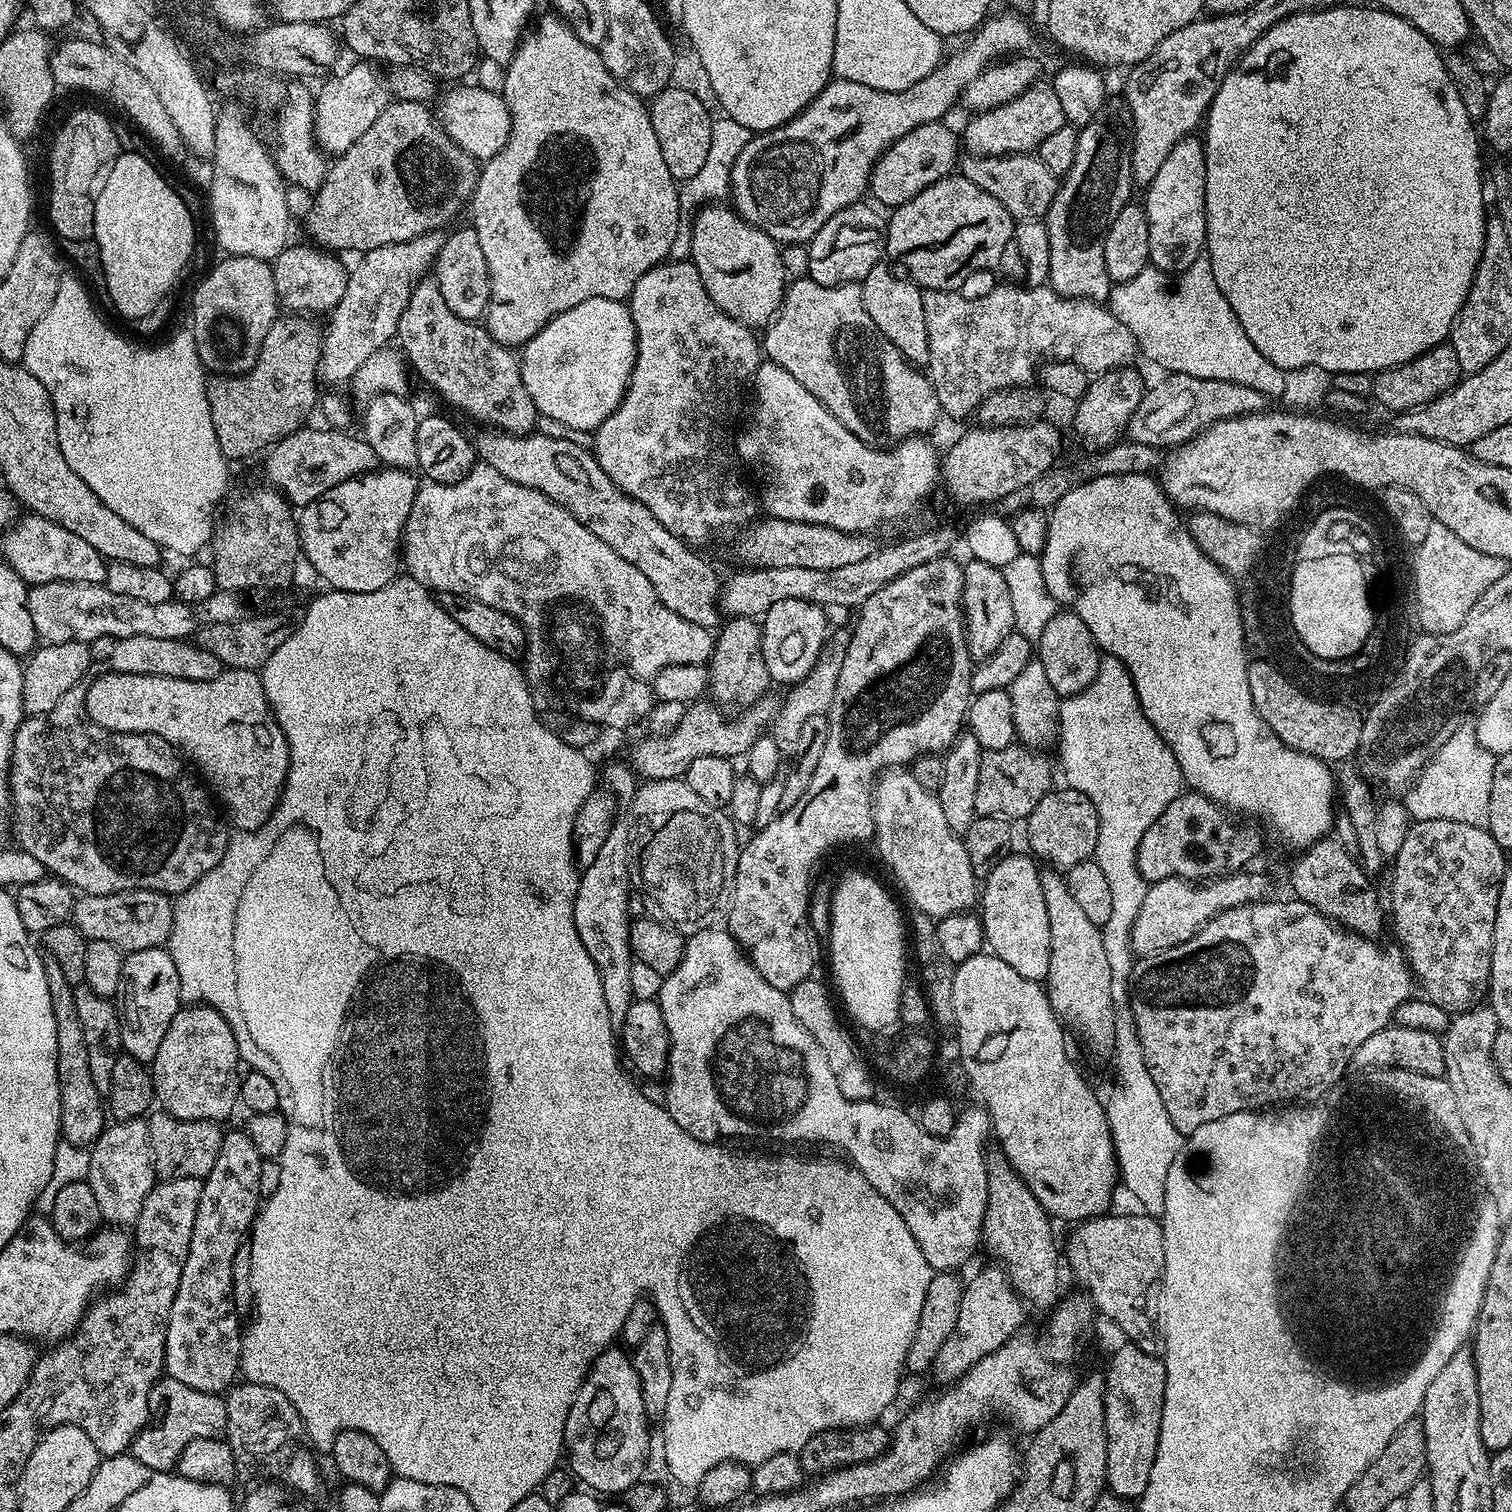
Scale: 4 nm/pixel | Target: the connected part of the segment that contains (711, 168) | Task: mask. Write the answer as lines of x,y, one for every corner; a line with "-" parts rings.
725,116
713,119
710,132
709,153
706,154
706,160
700,170
693,178
683,181
677,192
679,194
679,226
674,234
673,245
670,246
671,260
688,260
692,253
693,228
692,219
696,213
708,203
722,198
729,193
732,183
733,164
737,161
742,152
743,146
752,140
752,131
740,122
736,122

